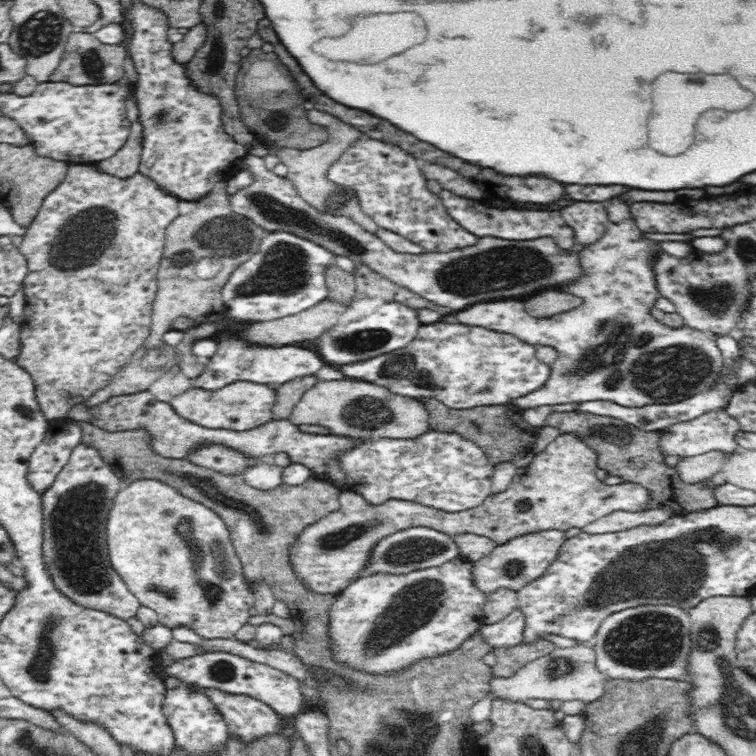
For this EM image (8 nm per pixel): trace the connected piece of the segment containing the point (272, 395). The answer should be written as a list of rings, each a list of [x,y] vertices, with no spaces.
[[[234,382],[218,390],[204,390],[204,388],[188,388],[168,400],[168,404],[178,412],[184,420],[200,424],[212,430],[234,430],[246,432],[254,430],[272,420],[272,408],[276,404],[276,390],[266,384],[254,382]]]

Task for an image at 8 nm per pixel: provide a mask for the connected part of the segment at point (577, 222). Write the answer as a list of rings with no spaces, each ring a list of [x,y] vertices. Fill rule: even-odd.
[[[574,202],[560,210],[562,218],[570,228],[574,228],[574,238],[578,246],[590,246],[598,242],[608,226],[606,208],[600,202]]]

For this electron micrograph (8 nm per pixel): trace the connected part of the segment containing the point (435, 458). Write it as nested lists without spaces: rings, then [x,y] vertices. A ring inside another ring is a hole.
[[[428,430],[414,440],[366,440],[340,454],[338,462],[346,474],[342,490],[358,492],[366,500],[366,504],[380,506],[388,500],[408,500],[442,512],[466,512],[470,508],[478,508],[488,496],[492,496],[492,476],[496,470],[496,466],[488,460],[486,452],[476,442],[466,440],[462,434],[442,430]]]

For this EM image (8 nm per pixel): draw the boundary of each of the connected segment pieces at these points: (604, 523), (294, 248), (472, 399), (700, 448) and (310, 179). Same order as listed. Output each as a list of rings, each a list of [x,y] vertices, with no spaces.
[[[650,508],[646,512],[626,512],[626,510],[618,510],[612,512],[608,516],[604,516],[602,520],[596,520],[594,524],[588,524],[582,528],[582,532],[586,534],[610,534],[610,532],[626,532],[630,528],[636,526],[656,526],[666,522],[668,518],[672,518],[670,510],[664,508]]]
[[[270,232],[266,238],[262,238],[254,256],[230,274],[222,290],[228,314],[236,316],[234,320],[238,322],[272,322],[286,316],[298,316],[300,312],[328,300],[330,290],[324,272],[330,266],[336,266],[336,254],[324,246],[290,232]]]
[[[434,322],[434,324],[420,326],[418,336],[406,348],[398,352],[386,352],[386,356],[374,356],[374,360],[336,364],[336,368],[354,380],[364,380],[364,382],[376,380],[392,394],[400,394],[416,400],[440,400],[452,410],[506,406],[506,404],[512,404],[512,400],[518,400],[542,388],[550,378],[550,366],[536,358],[536,346],[506,332],[492,332],[488,328],[476,328],[460,322],[456,324]]]
[[[714,410],[714,412],[706,412],[694,420],[688,422],[678,422],[676,426],[668,426],[666,430],[662,430],[662,438],[660,438],[660,448],[664,456],[678,456],[678,458],[690,458],[690,456],[700,456],[706,452],[724,452],[728,456],[738,454],[736,450],[740,448],[740,444],[736,442],[736,434],[742,432],[740,424],[728,416],[726,410]]]
[[[308,110],[308,122],[312,122],[312,124],[316,124],[316,126],[324,126],[324,128],[328,130],[330,140],[328,140],[326,144],[318,146],[318,148],[302,150],[302,152],[298,152],[298,150],[276,150],[276,148],[266,146],[266,142],[256,140],[256,148],[254,148],[250,154],[262,156],[262,158],[268,156],[268,154],[280,156],[282,162],[288,166],[288,176],[286,176],[286,178],[290,178],[290,182],[294,182],[298,194],[300,194],[308,204],[312,204],[314,208],[318,208],[318,210],[322,210],[322,212],[328,212],[328,214],[342,214],[342,216],[348,216],[348,218],[356,220],[356,224],[362,224],[364,230],[370,230],[370,232],[374,234],[380,226],[378,226],[374,220],[370,220],[370,218],[364,216],[364,210],[360,208],[360,200],[354,196],[354,190],[342,188],[342,186],[338,186],[338,184],[334,184],[332,180],[326,178],[326,172],[330,170],[330,166],[332,166],[346,150],[350,150],[360,138],[368,138],[368,136],[362,134],[360,130],[356,130],[354,126],[344,124],[340,118],[328,116],[328,114],[318,112],[318,110]]]

